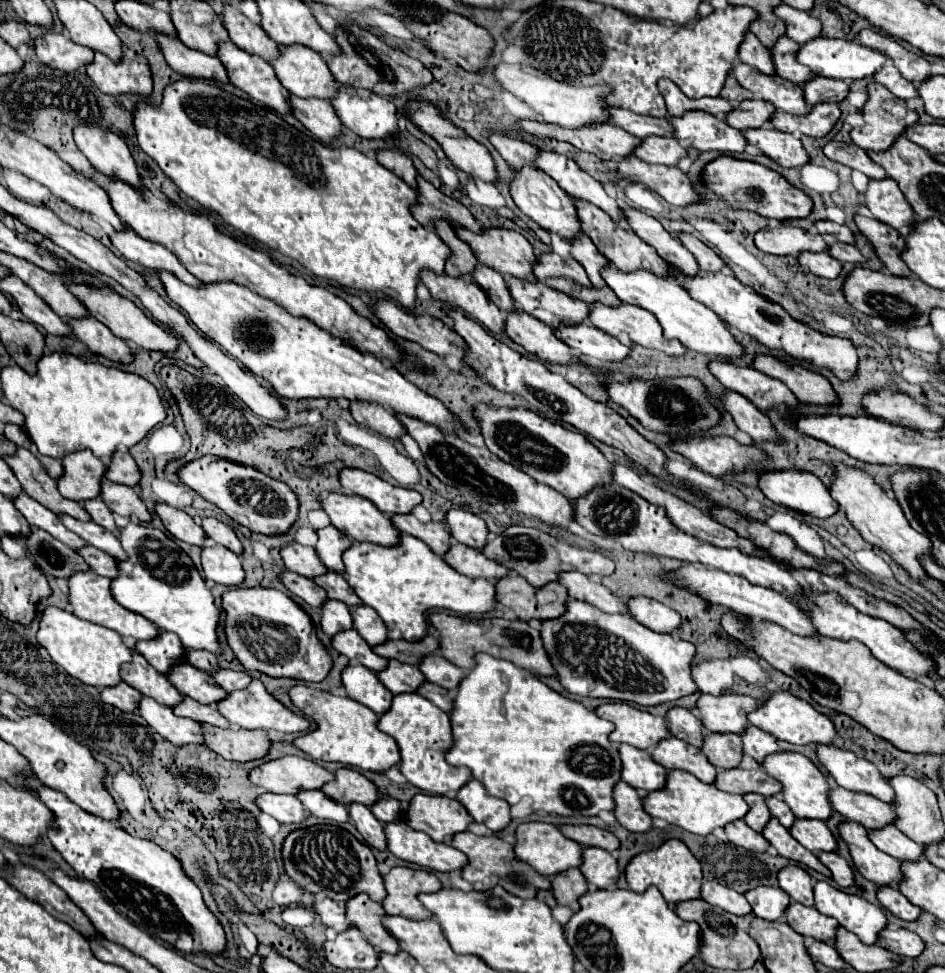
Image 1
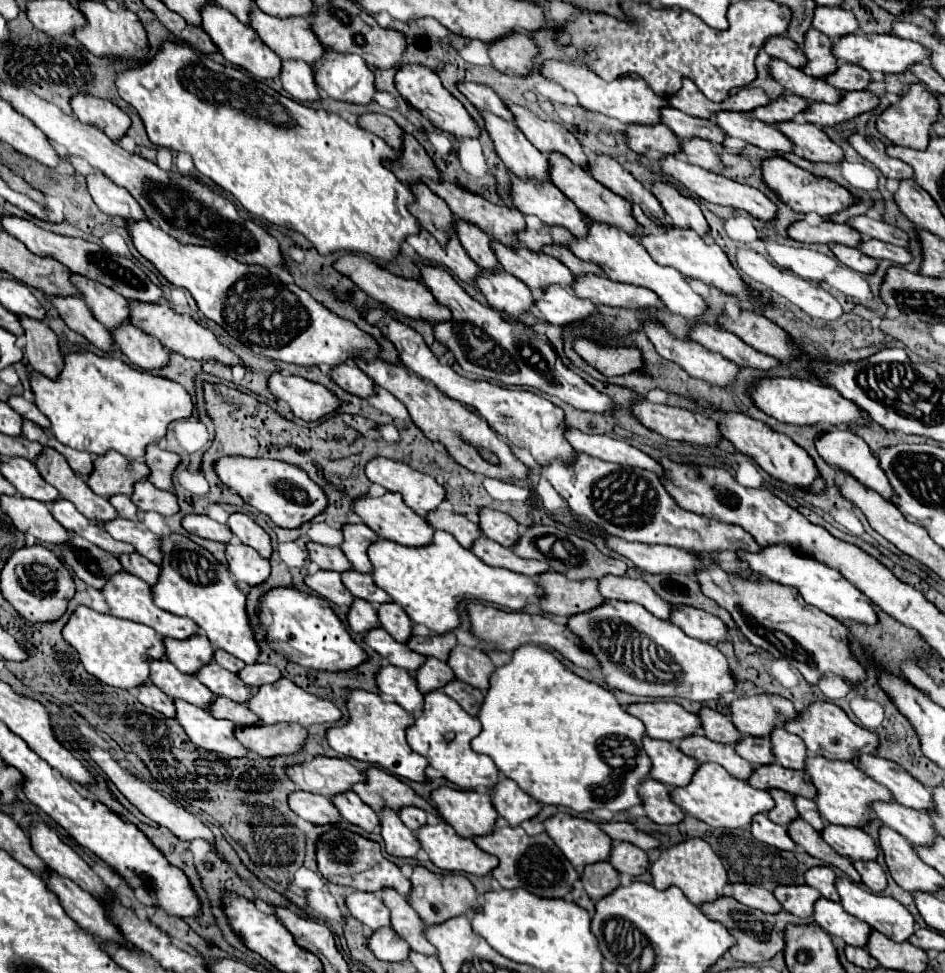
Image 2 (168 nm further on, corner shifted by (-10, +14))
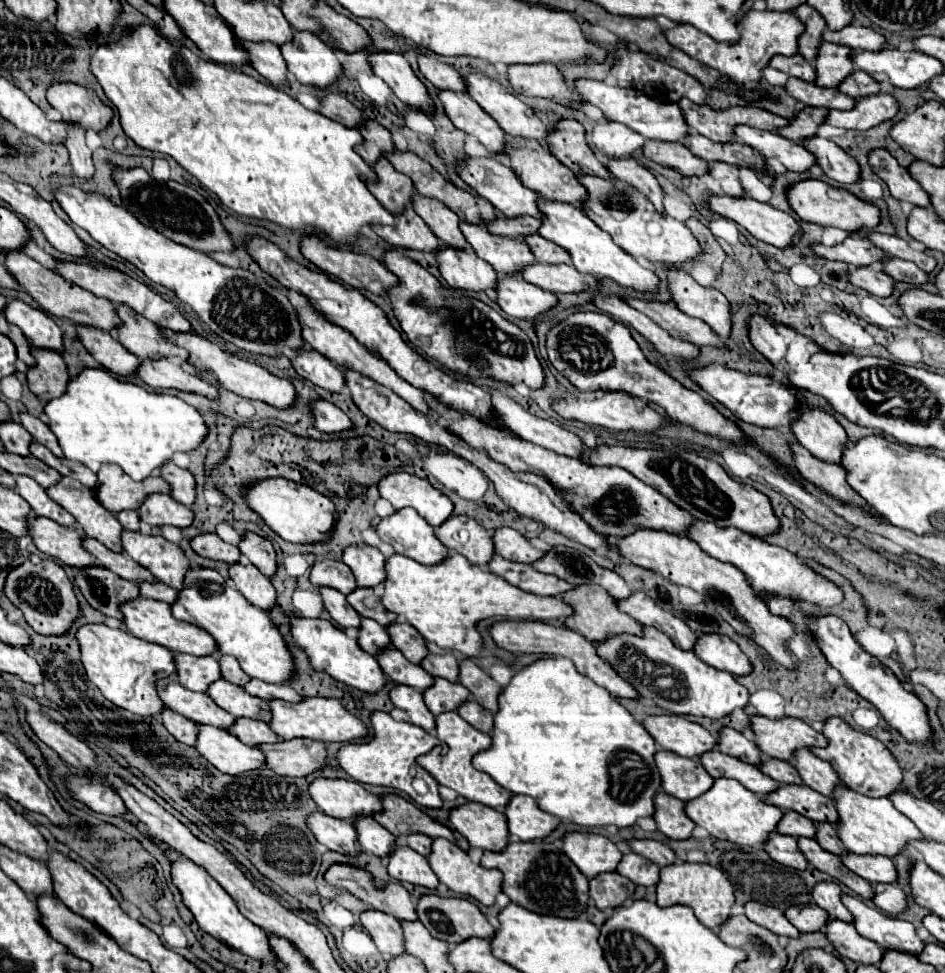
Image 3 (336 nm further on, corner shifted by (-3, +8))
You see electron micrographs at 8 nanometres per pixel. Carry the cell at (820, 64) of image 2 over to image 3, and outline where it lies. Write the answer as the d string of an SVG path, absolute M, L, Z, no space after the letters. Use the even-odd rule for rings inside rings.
M822 42L820 54L816 58L816 70L818 70L818 80L822 88L838 88L846 76L850 76L856 68L850 64L852 48L840 46L840 44L830 44Z

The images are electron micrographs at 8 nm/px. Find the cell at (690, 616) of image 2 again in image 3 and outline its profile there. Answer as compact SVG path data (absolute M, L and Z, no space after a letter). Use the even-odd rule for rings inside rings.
M702 634L696 642L694 654L710 664L712 668L730 672L734 676L746 676L752 672L748 656L740 650L736 642L718 634Z

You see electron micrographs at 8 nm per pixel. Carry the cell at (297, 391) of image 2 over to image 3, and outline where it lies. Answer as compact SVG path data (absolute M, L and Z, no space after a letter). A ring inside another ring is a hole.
M326 400L314 402L312 414L314 414L314 426L326 434L340 434L354 426L352 420L340 408L336 408L334 404L330 404Z

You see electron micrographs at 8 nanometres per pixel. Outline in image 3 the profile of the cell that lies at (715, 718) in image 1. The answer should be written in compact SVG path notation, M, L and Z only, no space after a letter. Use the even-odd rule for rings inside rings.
M752 716L752 730L756 734L758 748L766 756L778 760L792 760L800 748L824 748L824 744L828 744L824 734L796 718L770 720L764 716Z

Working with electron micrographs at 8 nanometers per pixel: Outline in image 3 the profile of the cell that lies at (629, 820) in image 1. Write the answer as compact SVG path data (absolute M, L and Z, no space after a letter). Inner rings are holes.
M660 792L656 794L654 804L656 804L654 820L662 834L666 834L672 840L688 840L692 836L696 824L686 816L682 800Z

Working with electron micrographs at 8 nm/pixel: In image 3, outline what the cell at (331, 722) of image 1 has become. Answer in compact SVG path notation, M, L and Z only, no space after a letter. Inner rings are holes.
M374 712L372 714L372 726L374 726L374 740L372 742L358 742L358 744L344 744L338 752L338 762L340 766L358 782L362 784L372 784L372 786L388 786L402 790L408 794L416 804L424 808L442 808L442 798L438 792L438 782L416 762L418 756L428 754L434 746L442 746L441 754L444 754L448 746L442 744L436 736L428 734L426 730L408 724L408 722L396 722L390 714L386 712ZM414 778L422 778L428 784L428 792L420 796L414 788L412 782Z

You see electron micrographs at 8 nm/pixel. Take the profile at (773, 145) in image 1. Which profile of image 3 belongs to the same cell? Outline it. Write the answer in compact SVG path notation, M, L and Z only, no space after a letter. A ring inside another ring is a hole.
M814 136L802 142L818 160L818 166L834 180L842 184L856 184L860 182L860 164L856 158L846 154L838 144L832 140Z

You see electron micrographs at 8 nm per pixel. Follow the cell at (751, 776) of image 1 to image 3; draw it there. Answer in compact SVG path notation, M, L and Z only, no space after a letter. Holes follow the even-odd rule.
M786 784L776 792L764 796L764 802L774 804L782 810L794 810L812 822L834 824L834 820L838 820L838 810L834 808L834 800L820 796L808 786Z

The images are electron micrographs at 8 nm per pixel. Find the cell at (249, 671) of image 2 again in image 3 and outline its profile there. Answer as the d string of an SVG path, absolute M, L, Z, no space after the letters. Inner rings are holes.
M250 680L244 686L246 692L262 698L262 700L286 700L286 702L300 702L302 696L290 684L268 684L262 680Z

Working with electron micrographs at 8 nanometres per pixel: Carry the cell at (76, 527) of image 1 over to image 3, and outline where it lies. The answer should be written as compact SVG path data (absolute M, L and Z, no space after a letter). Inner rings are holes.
M130 530L122 532L122 544L124 552L128 552L140 566L148 568L160 582L176 590L182 588L190 562L178 544L168 542L162 536L146 536Z

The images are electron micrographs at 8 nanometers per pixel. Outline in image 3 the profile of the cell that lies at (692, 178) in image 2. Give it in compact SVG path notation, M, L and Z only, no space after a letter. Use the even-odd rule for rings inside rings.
M712 196L710 208L712 208L712 212L716 212L716 214L720 214L720 216L726 216L726 218L734 220L736 224L740 224L742 228L746 228L756 240L766 242L766 244L772 244L772 246L776 246L776 248L794 246L794 242L796 242L794 238L796 238L798 234L802 234L800 224L798 224L790 214L786 214L786 212L782 212L782 210L776 210L776 208L772 208L770 204L752 200L752 198Z

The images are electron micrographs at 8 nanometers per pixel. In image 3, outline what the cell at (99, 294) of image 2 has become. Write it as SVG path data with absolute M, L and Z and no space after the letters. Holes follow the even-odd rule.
M116 304L116 312L120 320L124 320L122 326L116 330L118 342L124 344L124 348L128 348L134 356L138 356L140 360L176 356L182 358L182 362L188 362L188 352L176 344L170 344L166 336L162 340L162 332L154 322L138 316L136 312L130 312L128 306Z

